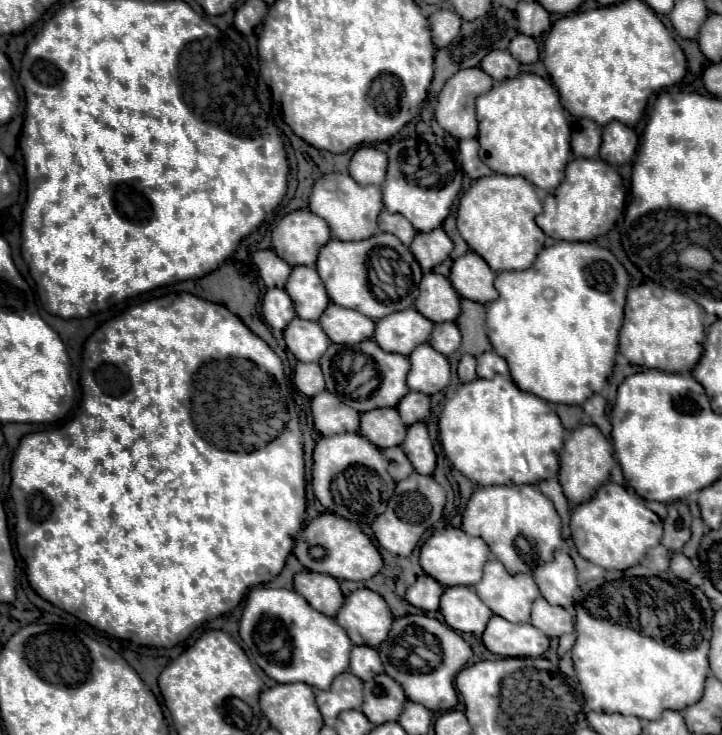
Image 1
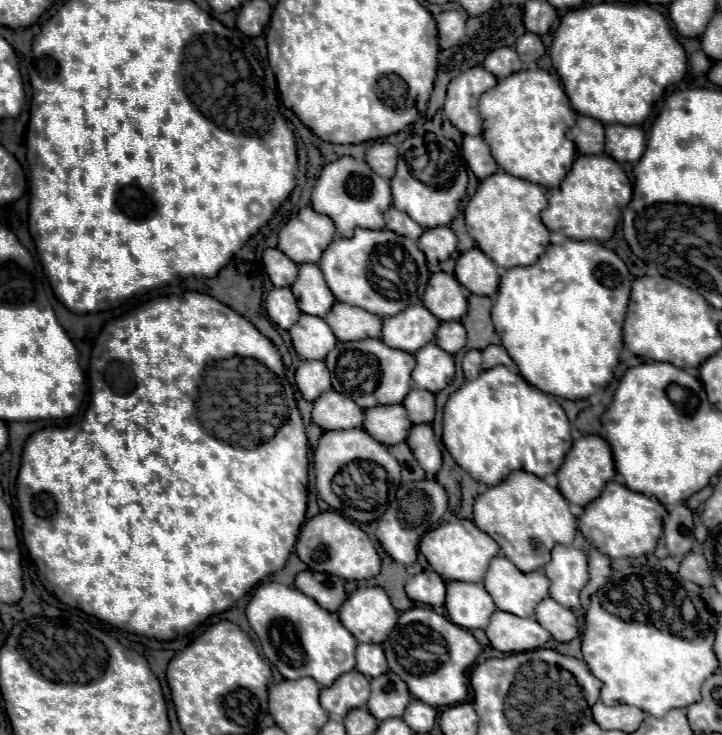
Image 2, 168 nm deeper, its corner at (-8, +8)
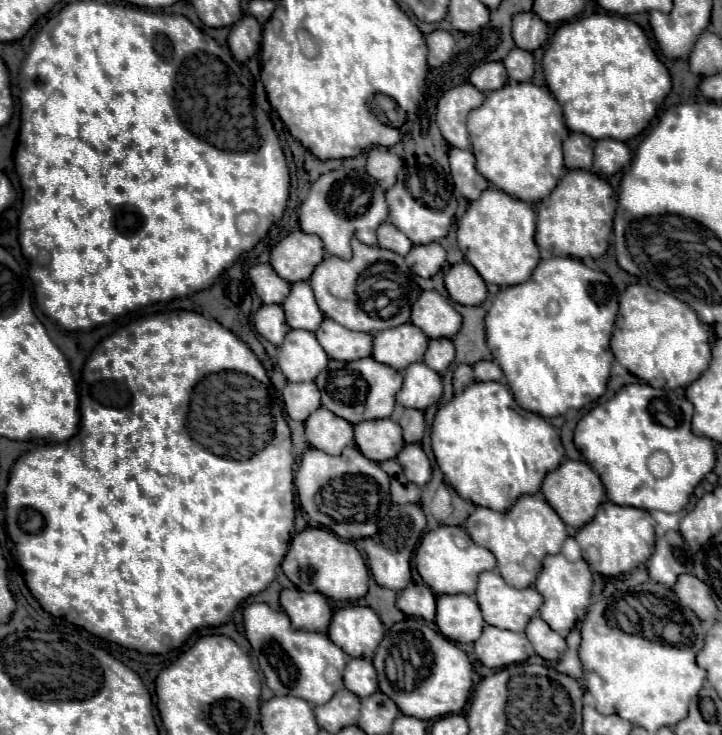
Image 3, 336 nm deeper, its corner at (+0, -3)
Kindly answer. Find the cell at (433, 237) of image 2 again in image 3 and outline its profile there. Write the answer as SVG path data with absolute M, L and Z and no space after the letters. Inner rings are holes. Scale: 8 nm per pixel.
M440 243L414 245L406 255L406 263L420 277L434 277L446 263L446 251Z

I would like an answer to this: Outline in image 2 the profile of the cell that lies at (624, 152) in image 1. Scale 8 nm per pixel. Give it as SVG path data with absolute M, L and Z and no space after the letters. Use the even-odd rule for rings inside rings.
M608 124L606 126L606 154L616 162L636 162L644 154L646 138L638 126Z

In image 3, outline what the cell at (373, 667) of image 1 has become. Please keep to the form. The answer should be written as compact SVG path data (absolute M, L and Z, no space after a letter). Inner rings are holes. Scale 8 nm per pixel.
M348 659L344 671L344 685L356 693L358 697L368 697L378 691L376 669L372 667L370 659Z

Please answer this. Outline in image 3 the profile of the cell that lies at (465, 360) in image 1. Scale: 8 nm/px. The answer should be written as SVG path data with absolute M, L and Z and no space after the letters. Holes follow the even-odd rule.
M458 365L454 369L454 391L460 393L464 387L468 387L474 381L472 377L472 367L470 365Z

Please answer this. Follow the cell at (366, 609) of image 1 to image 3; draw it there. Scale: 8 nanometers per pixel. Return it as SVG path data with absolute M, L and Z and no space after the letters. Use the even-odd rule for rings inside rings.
M352 605L336 609L328 637L350 657L372 659L384 631L382 621L372 607Z

